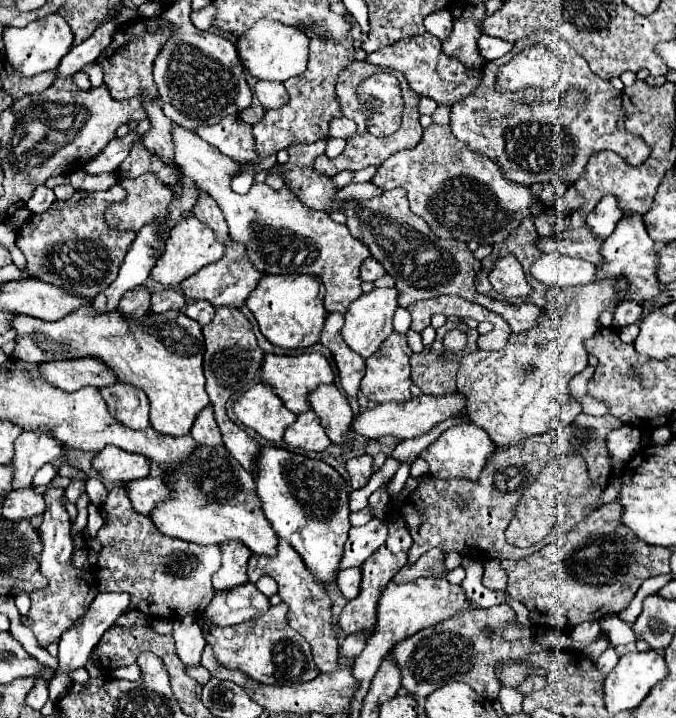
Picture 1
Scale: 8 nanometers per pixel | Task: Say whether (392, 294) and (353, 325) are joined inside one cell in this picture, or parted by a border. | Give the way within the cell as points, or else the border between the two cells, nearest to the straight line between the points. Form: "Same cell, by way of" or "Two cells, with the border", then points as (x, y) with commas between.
Same cell, by way of (361, 318)

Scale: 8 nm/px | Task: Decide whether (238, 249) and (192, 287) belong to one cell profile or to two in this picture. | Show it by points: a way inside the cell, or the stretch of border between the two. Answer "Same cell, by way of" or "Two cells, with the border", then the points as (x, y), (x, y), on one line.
Same cell, by way of (219, 272)

